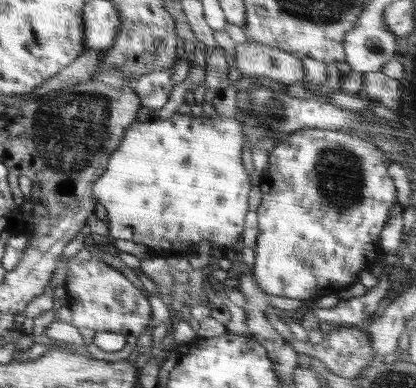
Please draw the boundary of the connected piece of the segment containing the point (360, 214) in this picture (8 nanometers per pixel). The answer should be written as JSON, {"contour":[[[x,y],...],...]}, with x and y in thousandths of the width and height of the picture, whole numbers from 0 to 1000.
{"contour":[[[772,330],[726,332],[702,343],[644,392],[647,433],[625,451],[625,474],[620,477],[632,503],[632,518],[615,544],[623,572],[623,608],[618,608],[611,639],[613,678],[603,704],[623,742],[632,745],[644,760],[671,760],[675,768],[762,771],[776,768],[776,763],[800,763],[800,758],[815,758],[822,747],[834,747],[839,737],[863,727],[868,701],[889,701],[923,655],[916,624],[911,624],[911,603],[925,588],[925,575],[935,567],[945,531],[957,526],[954,487],[950,487],[945,459],[935,454],[935,441],[930,441],[930,428],[942,418],[945,412],[935,410],[916,384],[889,366],[846,351],[829,338]]]}

